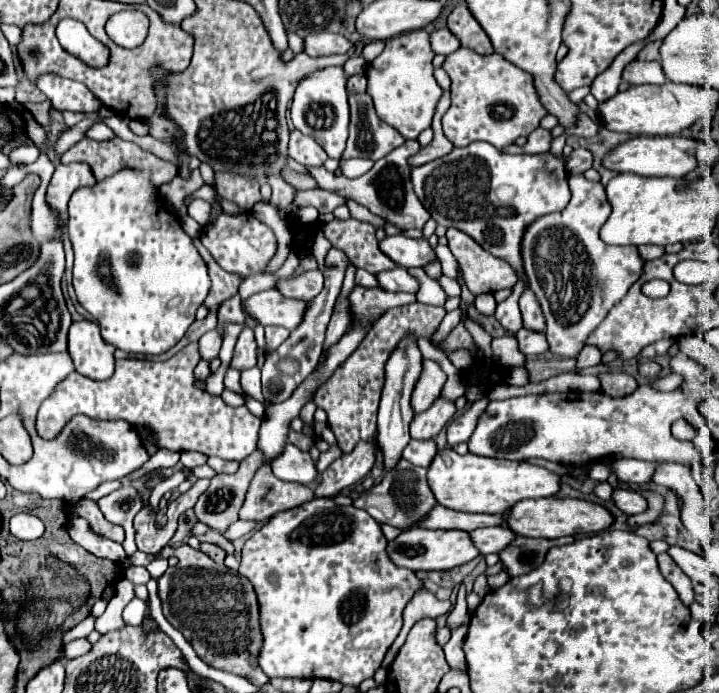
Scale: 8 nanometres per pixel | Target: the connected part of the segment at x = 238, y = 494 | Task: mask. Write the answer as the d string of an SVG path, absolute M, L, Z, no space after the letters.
M255 450L253 456L247 456L245 462L241 462L235 474L217 474L195 504L197 520L213 530L225 532L237 520L239 508L245 500L245 494L259 464L261 452Z

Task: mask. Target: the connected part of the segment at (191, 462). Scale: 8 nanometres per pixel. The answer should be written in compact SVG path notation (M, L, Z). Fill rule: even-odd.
M184 451L180 453L180 462L190 470L197 466L206 464L207 456L195 451Z

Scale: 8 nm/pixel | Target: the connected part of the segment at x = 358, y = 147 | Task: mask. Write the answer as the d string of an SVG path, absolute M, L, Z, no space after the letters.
M367 92L349 94L351 106L351 126L347 148L343 150L343 160L347 158L371 158L379 160L391 150L401 146L405 138L389 124L385 124L373 106L373 100Z

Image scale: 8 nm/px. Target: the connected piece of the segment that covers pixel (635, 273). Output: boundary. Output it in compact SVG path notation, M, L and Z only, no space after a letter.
M569 174L571 186L571 202L561 212L553 212L535 220L523 240L523 266L541 308L547 320L545 334L549 340L549 350L557 356L577 356L585 344L585 338L603 322L607 312L627 294L627 290L635 284L635 280L643 272L645 260L639 256L635 246L609 246L599 238L599 230L611 214L611 206L605 194L605 188L599 182L587 180L583 174Z

